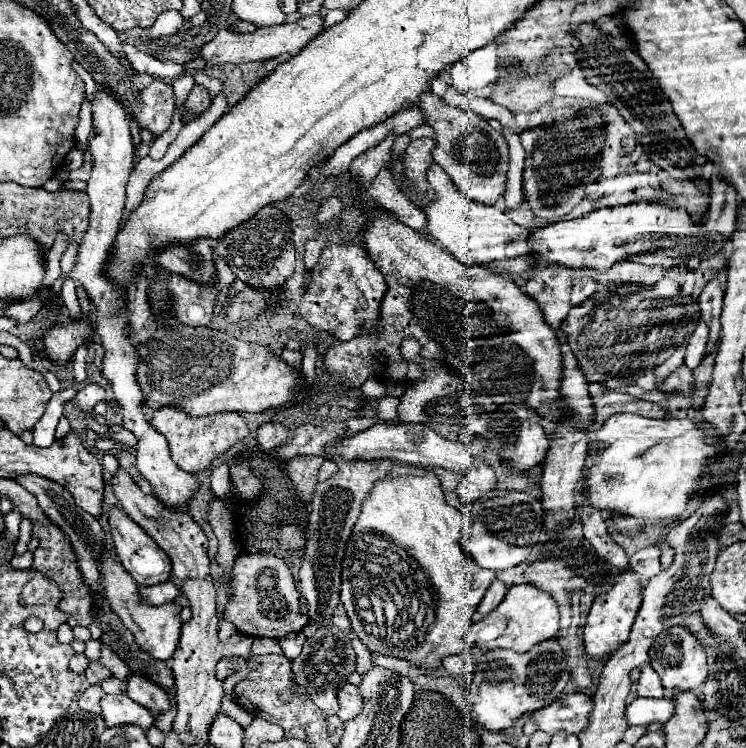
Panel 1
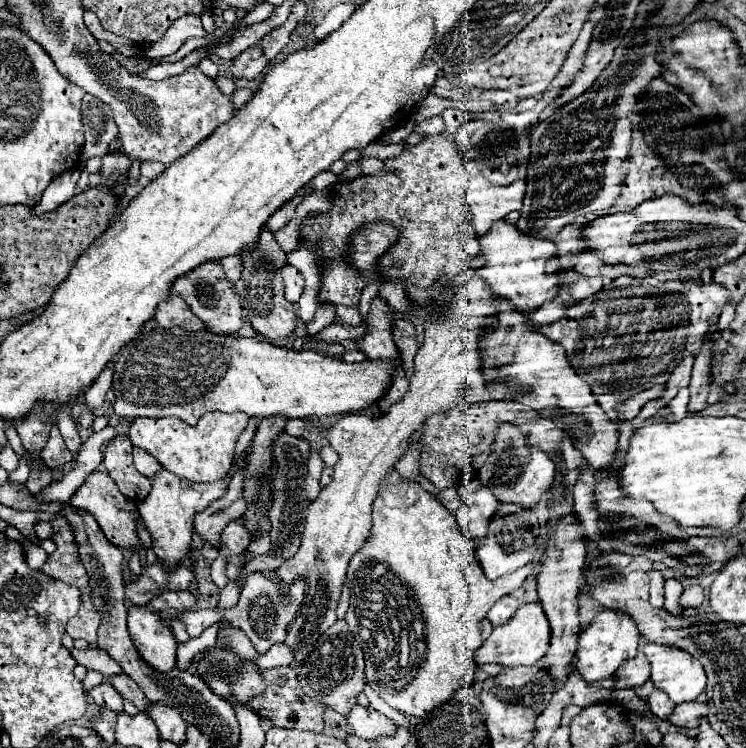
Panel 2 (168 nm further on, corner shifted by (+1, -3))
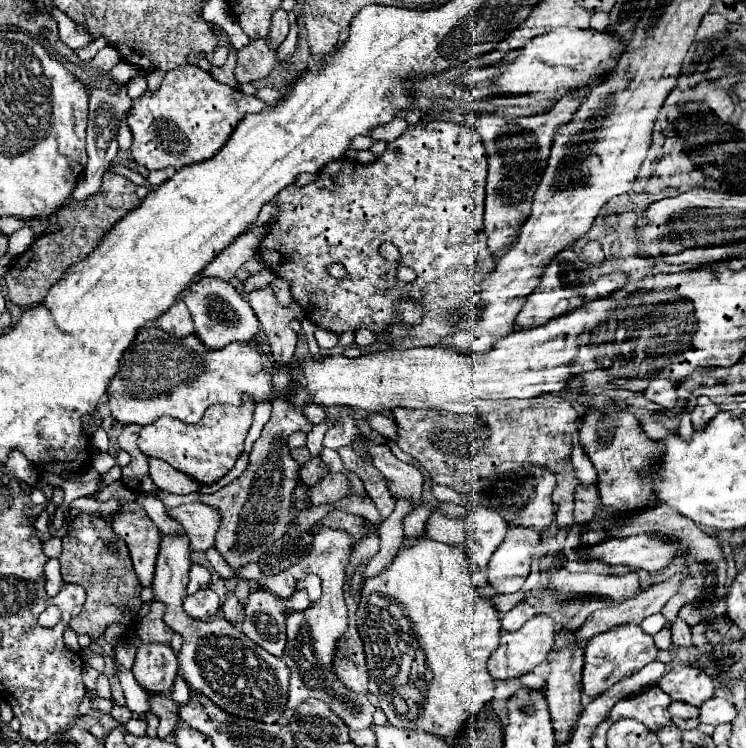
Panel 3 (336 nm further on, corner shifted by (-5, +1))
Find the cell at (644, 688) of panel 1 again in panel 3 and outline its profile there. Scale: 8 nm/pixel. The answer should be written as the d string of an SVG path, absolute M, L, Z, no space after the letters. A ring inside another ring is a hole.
M672 700L672 704L668 706L668 714L680 730L692 730L698 726L698 708L692 708L690 704L680 704L680 700Z

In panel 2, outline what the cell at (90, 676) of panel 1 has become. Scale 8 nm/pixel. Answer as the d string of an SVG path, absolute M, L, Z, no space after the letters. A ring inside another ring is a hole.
M100 684L100 686L96 686L94 690L92 690L92 698L94 698L94 702L98 704L98 706L102 706L102 708L108 708L108 710L112 710L112 712L116 712L116 714L120 714L120 712L124 712L124 700L122 700L122 696L114 690L114 686L112 684Z

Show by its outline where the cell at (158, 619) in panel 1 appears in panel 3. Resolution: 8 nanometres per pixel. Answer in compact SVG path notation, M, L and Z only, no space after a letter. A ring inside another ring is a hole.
M162 642L140 644L132 674L148 692L170 692L178 674L176 652L170 644Z

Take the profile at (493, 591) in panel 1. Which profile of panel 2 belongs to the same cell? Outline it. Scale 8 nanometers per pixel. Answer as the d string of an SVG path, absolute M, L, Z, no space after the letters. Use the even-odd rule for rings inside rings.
M504 596L490 608L488 620L492 622L492 626L502 626L516 614L518 606L520 606L520 602L514 596Z

